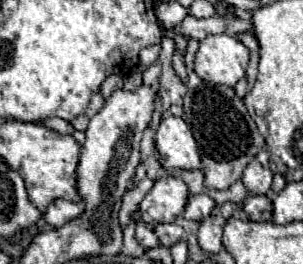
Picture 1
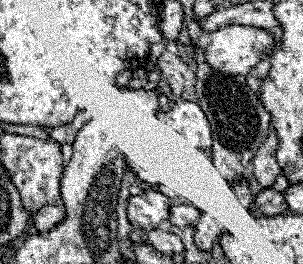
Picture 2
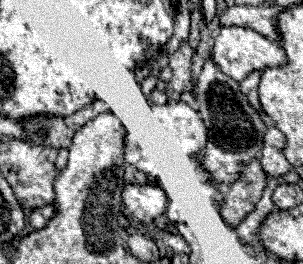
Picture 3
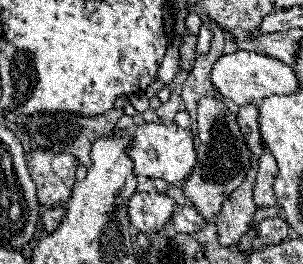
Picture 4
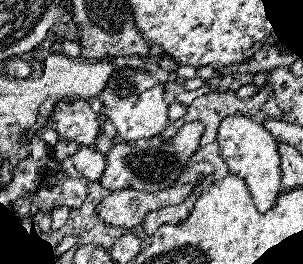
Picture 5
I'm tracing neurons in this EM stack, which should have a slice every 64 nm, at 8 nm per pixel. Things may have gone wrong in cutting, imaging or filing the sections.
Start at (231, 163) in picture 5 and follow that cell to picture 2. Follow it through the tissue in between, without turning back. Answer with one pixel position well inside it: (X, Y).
(237, 50)

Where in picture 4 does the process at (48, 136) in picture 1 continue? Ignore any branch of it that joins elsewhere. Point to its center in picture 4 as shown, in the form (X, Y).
(53, 173)

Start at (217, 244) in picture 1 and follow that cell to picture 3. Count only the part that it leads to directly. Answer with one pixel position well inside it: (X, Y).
(245, 195)

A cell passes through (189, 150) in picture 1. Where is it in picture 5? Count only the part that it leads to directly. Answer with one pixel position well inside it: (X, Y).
(134, 103)

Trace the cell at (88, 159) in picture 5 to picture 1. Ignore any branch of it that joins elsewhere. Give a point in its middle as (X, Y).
(199, 207)

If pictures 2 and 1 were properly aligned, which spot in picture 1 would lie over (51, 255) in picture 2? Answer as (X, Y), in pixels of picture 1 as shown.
(60, 247)

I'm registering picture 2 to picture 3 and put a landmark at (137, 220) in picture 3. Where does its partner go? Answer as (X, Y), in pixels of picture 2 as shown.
(136, 223)

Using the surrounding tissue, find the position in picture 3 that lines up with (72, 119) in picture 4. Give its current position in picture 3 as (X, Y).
(53, 113)

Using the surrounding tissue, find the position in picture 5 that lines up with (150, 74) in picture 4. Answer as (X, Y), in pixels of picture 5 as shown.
(197, 61)

